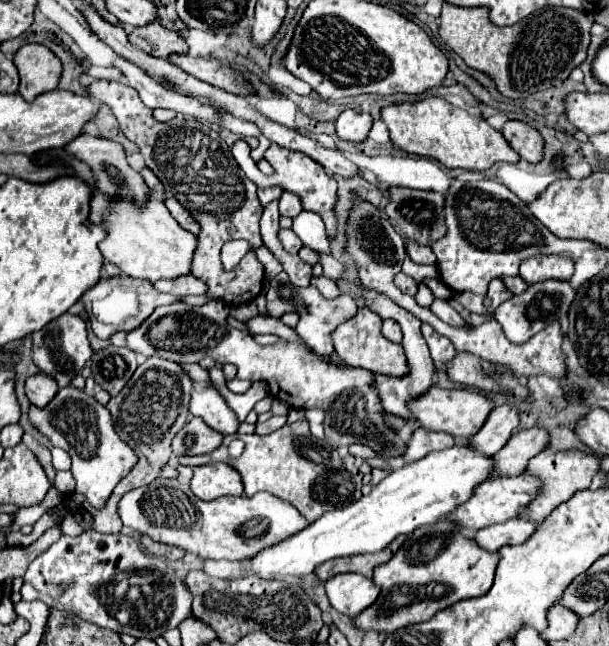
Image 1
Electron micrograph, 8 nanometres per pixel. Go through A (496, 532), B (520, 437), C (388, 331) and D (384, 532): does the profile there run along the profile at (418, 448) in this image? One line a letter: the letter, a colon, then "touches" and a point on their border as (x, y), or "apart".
A: apart
B: apart
C: apart
D: touches (434, 450)

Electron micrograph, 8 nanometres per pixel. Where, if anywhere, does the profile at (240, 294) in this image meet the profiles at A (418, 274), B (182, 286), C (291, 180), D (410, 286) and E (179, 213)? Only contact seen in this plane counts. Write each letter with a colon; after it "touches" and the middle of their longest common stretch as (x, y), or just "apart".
A: apart
B: touches (201, 279)
C: touches (242, 170)
D: apart
E: touches (189, 211)

